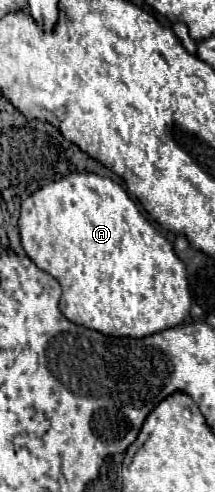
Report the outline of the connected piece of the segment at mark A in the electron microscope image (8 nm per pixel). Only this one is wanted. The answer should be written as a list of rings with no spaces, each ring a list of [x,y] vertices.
[[[70,173],[32,193],[22,203],[18,225],[26,255],[60,283],[60,311],[68,321],[112,337],[146,337],[180,325],[190,313],[192,298],[184,263],[168,239],[140,215],[128,193],[112,179]]]

